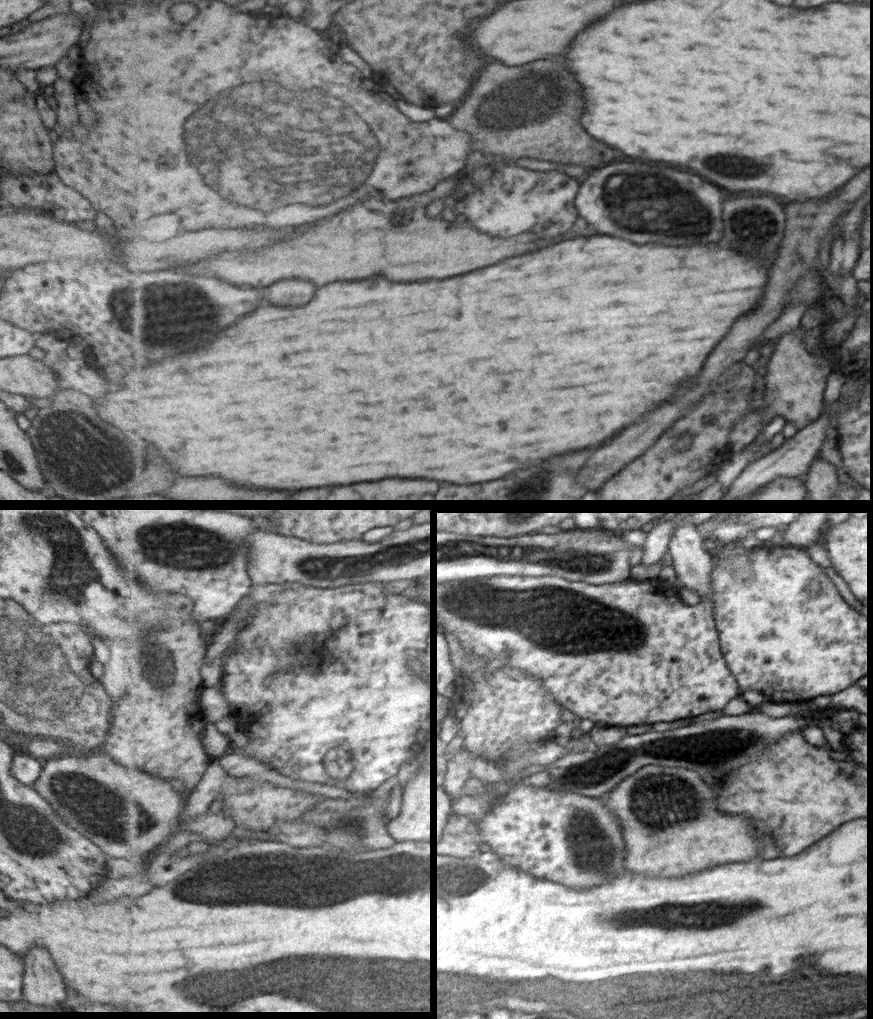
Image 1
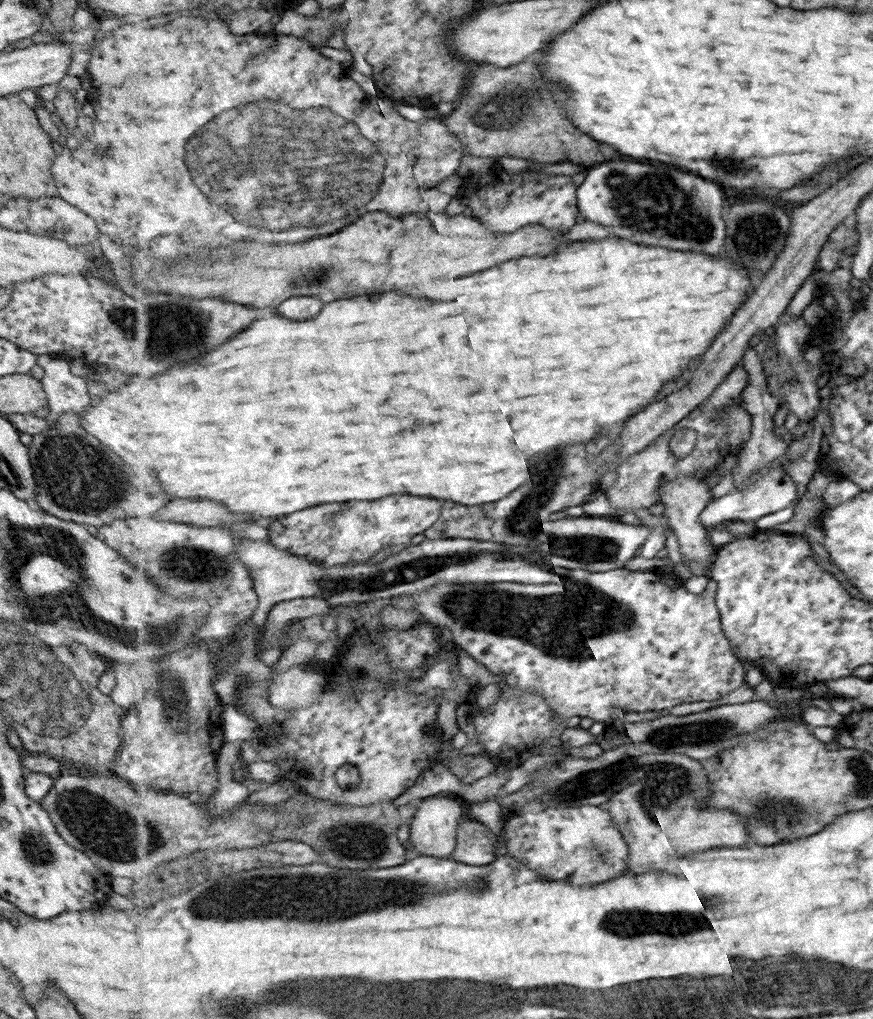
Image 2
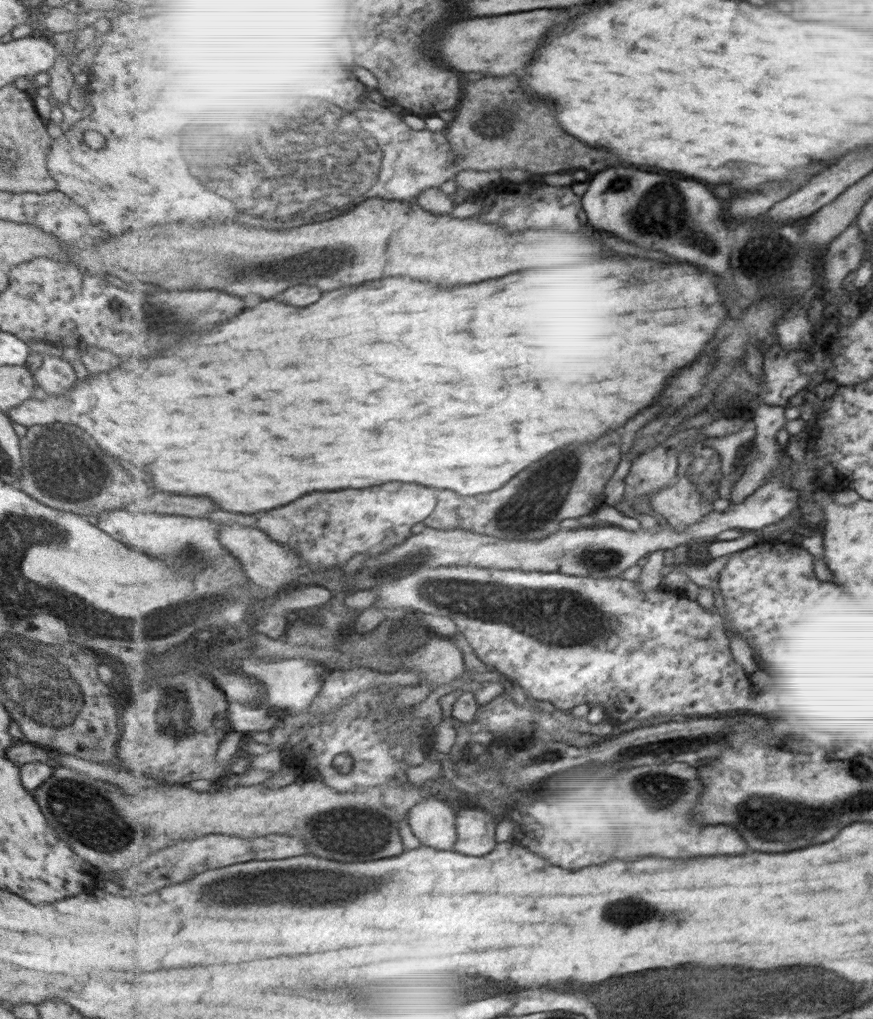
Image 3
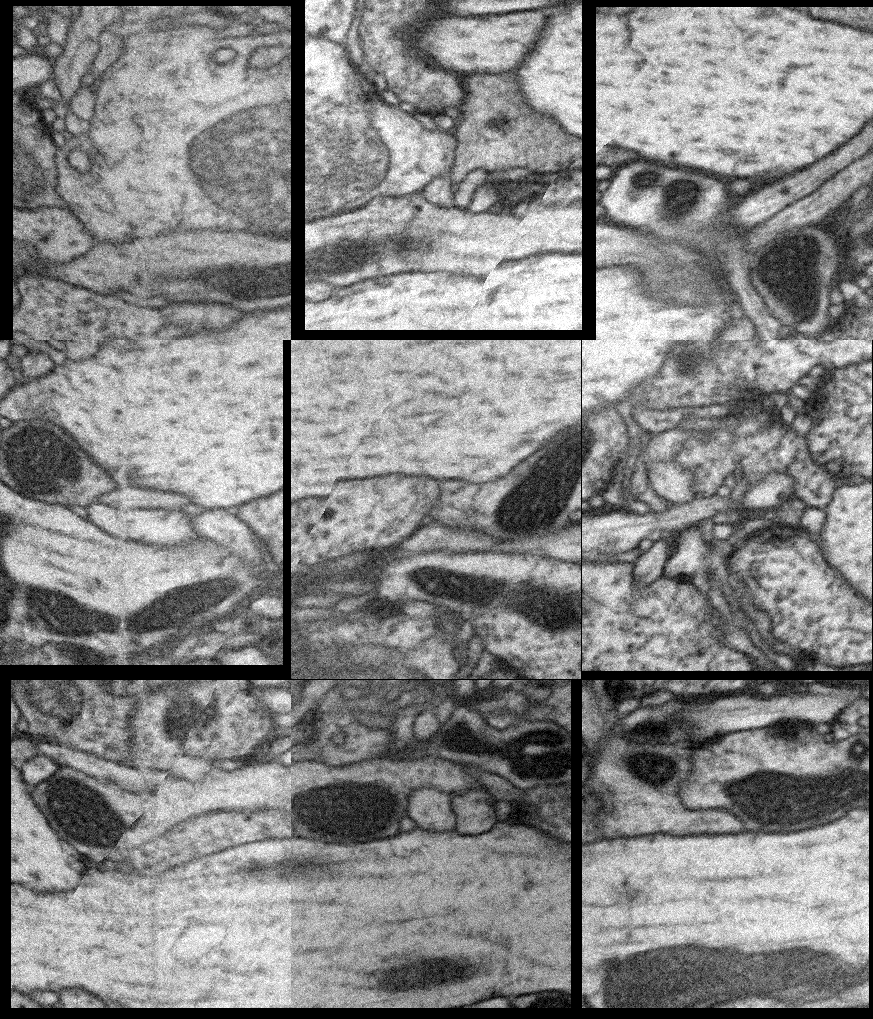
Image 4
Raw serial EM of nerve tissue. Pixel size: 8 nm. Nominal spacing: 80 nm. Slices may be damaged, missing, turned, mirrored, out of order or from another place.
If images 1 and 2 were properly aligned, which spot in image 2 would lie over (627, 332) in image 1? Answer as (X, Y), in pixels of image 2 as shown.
(627, 333)

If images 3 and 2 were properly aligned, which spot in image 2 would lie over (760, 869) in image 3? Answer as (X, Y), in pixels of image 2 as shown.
(756, 860)

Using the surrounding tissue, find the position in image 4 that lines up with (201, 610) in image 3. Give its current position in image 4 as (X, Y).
(186, 603)

